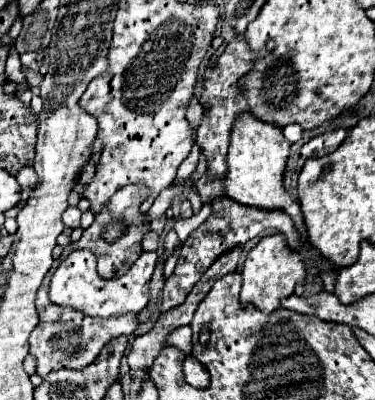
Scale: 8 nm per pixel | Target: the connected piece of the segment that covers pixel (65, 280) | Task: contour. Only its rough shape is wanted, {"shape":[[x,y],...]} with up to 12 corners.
{"shape":[[90,251],[56,269],[50,301],[92,317],[140,313],[156,251],[118,279],[102,279]]}

